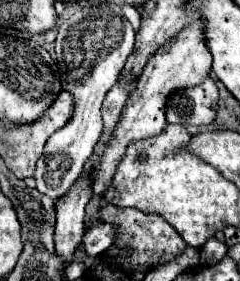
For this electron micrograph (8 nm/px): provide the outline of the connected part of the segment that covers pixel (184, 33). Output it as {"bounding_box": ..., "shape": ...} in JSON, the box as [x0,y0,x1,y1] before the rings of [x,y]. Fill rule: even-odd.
{"bounding_box":[93,20,211,194],"shape":[[[195,20],[189,26],[185,26],[183,30],[179,30],[165,46],[161,46],[161,50],[157,50],[153,54],[153,58],[149,58],[147,66],[143,68],[143,72],[139,76],[137,90],[131,94],[131,98],[125,106],[125,112],[121,114],[121,120],[113,132],[113,138],[111,138],[109,146],[105,148],[105,154],[97,166],[97,172],[95,172],[97,176],[95,176],[95,184],[93,184],[95,194],[103,194],[109,188],[115,166],[123,158],[121,154],[125,154],[125,148],[129,142],[157,136],[165,128],[165,124],[167,124],[167,120],[165,120],[167,96],[179,88],[197,86],[197,82],[203,82],[203,78],[209,74],[209,70],[211,70],[211,52],[207,48],[203,20]]]}

